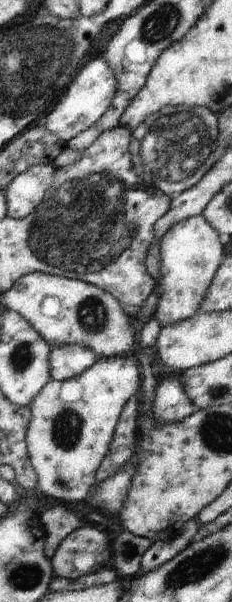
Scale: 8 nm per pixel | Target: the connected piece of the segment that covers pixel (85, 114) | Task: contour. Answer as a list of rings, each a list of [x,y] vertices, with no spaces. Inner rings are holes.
[[[103,58],[93,59],[69,83],[69,89],[65,91],[65,95],[61,96],[59,103],[53,107],[49,117],[43,115],[41,124],[45,131],[52,133],[62,142],[68,143],[70,139],[79,135],[81,131],[85,131],[87,127],[96,125],[111,107],[115,91],[117,91],[117,79],[115,79],[113,69],[109,67],[108,63],[105,63]]]

